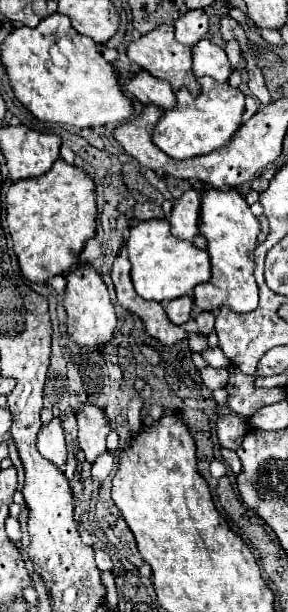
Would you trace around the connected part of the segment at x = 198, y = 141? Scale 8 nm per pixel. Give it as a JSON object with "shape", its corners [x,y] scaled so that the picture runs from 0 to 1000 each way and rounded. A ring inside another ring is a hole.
{"shape":[[[736,126],[688,129],[694,155],[667,158],[653,145],[611,152],[611,172],[576,178],[542,201],[528,217],[528,234],[597,260],[653,260],[681,253],[722,253],[771,237],[792,237],[792,227],[840,204],[847,185],[847,155],[826,145],[806,145],[792,136],[757,136]]]}

